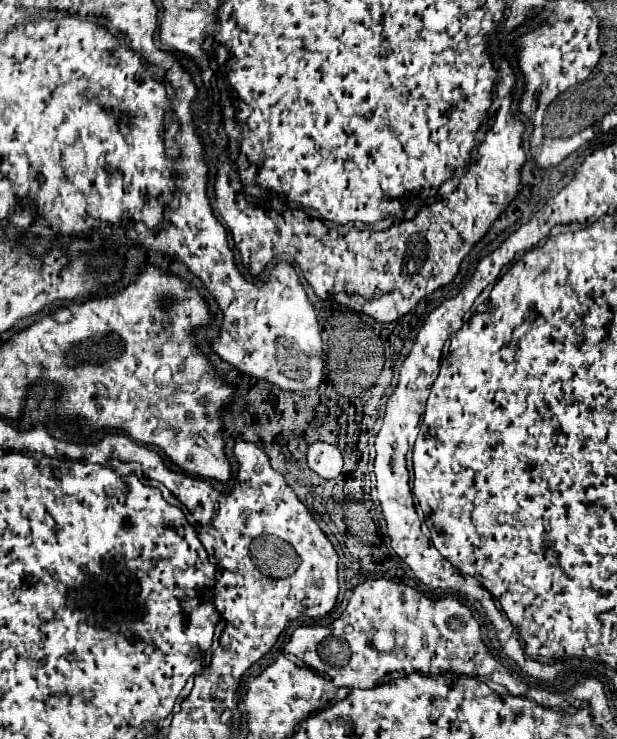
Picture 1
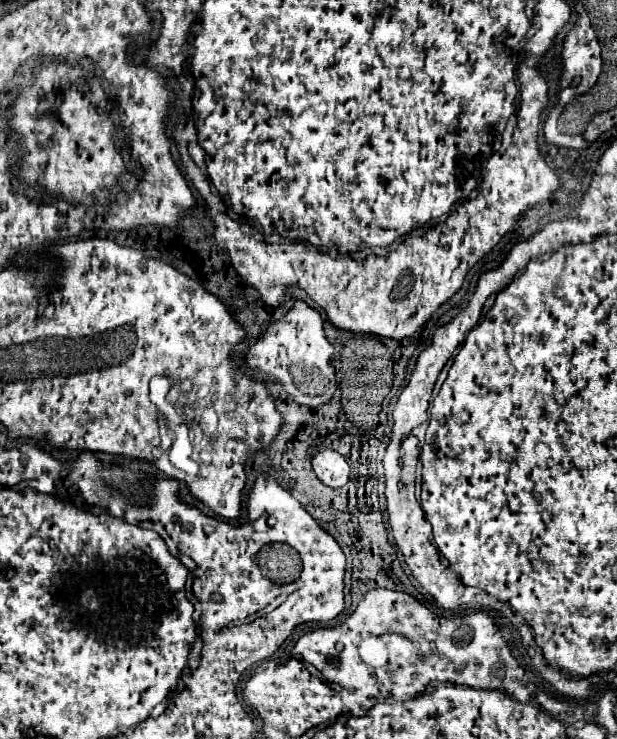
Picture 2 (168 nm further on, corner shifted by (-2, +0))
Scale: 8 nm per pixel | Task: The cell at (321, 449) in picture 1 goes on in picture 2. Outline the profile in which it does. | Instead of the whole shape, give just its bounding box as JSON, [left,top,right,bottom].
[313,450,349,488]

